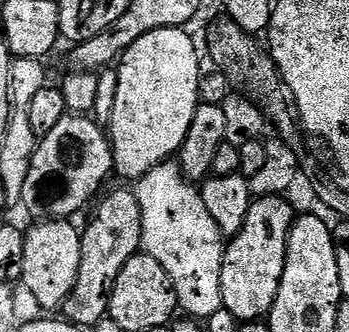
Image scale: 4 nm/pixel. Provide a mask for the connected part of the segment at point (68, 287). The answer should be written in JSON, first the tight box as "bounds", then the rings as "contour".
{"bounds":[20,219,82,310],"contour":[[[45,219],[32,230],[26,232],[25,242],[27,243],[26,254],[23,255],[23,275],[20,284],[37,300],[41,309],[60,310],[66,299],[71,295],[75,287],[75,279],[79,275],[79,259],[81,258],[81,235],[82,230],[73,226],[74,222],[69,219]]]}

